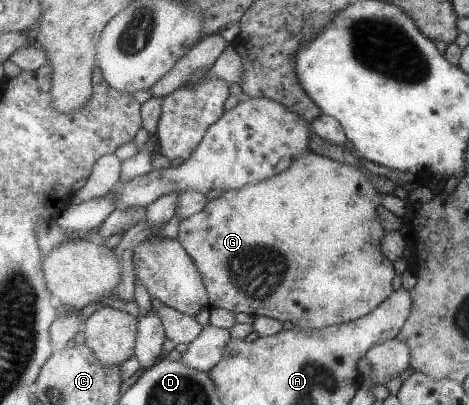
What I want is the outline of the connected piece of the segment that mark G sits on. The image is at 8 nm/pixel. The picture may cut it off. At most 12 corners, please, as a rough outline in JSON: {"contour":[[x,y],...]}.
{"contour":[[313,152],[180,221],[210,306],[387,299],[376,190]]}

